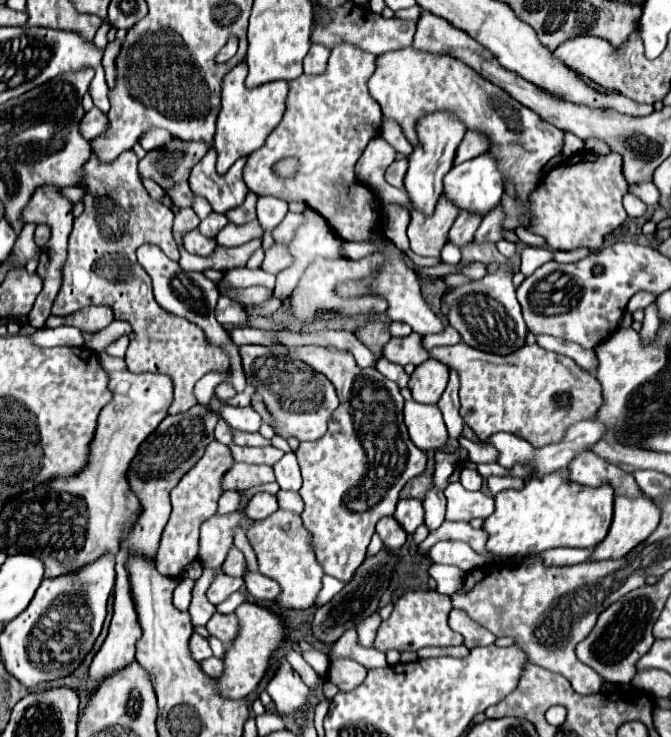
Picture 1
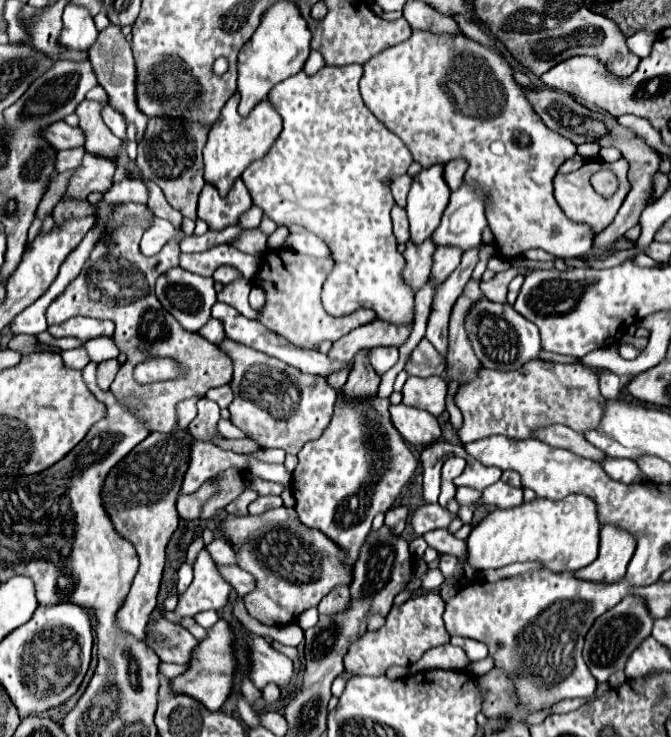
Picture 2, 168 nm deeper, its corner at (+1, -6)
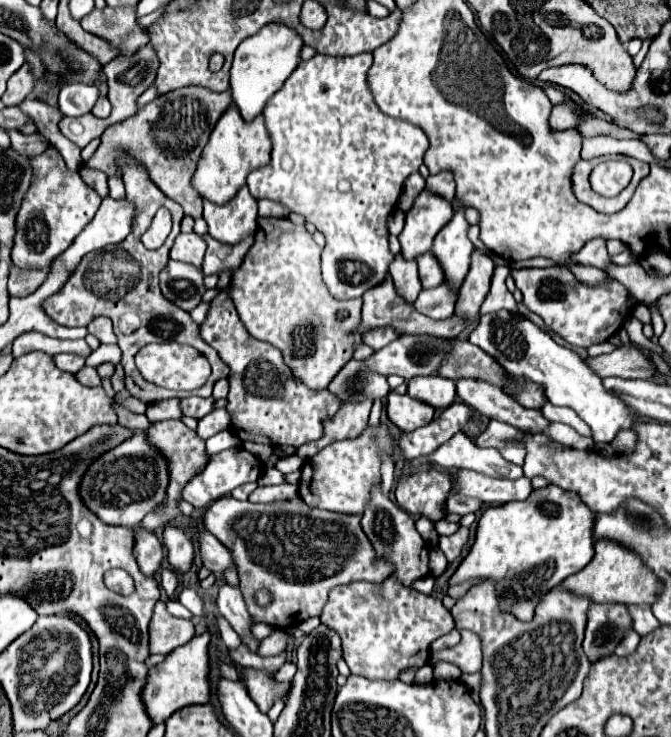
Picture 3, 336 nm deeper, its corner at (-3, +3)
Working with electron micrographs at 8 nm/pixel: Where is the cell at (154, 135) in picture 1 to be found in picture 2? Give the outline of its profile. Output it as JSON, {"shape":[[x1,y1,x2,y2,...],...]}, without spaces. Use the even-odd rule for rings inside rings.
{"shape":[[109,24,105,30,99,32,95,44,89,48,89,62,93,64,97,82,103,86,103,90,111,98,111,106,115,106,127,118,127,122,133,122,137,126,137,142,139,142,145,132,145,126,147,126,147,116,137,106,137,94,135,94,137,68,135,68,135,60,131,54,131,46,125,40,125,36,121,34,119,26]]}

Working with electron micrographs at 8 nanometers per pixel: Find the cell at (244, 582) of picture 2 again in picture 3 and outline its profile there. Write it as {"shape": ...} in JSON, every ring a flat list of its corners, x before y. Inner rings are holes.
{"shape":[[203,531,203,533,199,533,199,543,201,543,203,565,211,573,225,573,227,569,235,569,231,551,227,547,223,547,223,543,217,541,217,537]]}

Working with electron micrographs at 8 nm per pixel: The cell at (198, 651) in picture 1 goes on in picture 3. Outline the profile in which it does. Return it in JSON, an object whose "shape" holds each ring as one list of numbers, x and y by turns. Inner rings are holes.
{"shape":[[157,603,153,609,153,619,149,623,149,649,151,653,169,655,173,649,189,643,195,635,193,623,187,619,173,617,165,603]]}

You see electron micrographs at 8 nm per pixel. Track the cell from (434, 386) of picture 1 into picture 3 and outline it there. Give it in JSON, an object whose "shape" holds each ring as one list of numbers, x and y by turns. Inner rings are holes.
{"shape":[[421,375,421,379,409,379,407,395,429,403,435,409,445,409,455,401,455,383,441,375]]}

